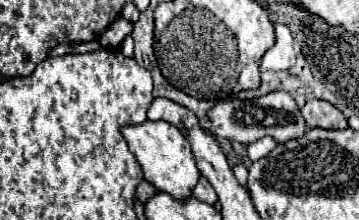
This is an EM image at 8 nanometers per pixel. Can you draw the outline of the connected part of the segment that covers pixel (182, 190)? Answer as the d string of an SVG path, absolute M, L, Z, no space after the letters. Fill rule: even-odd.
M144 121L140 125L124 125L120 127L130 151L138 159L144 171L144 179L150 181L158 191L166 191L176 199L190 197L194 185L200 179L200 171L196 167L196 159L192 155L192 147L188 139L168 121Z

